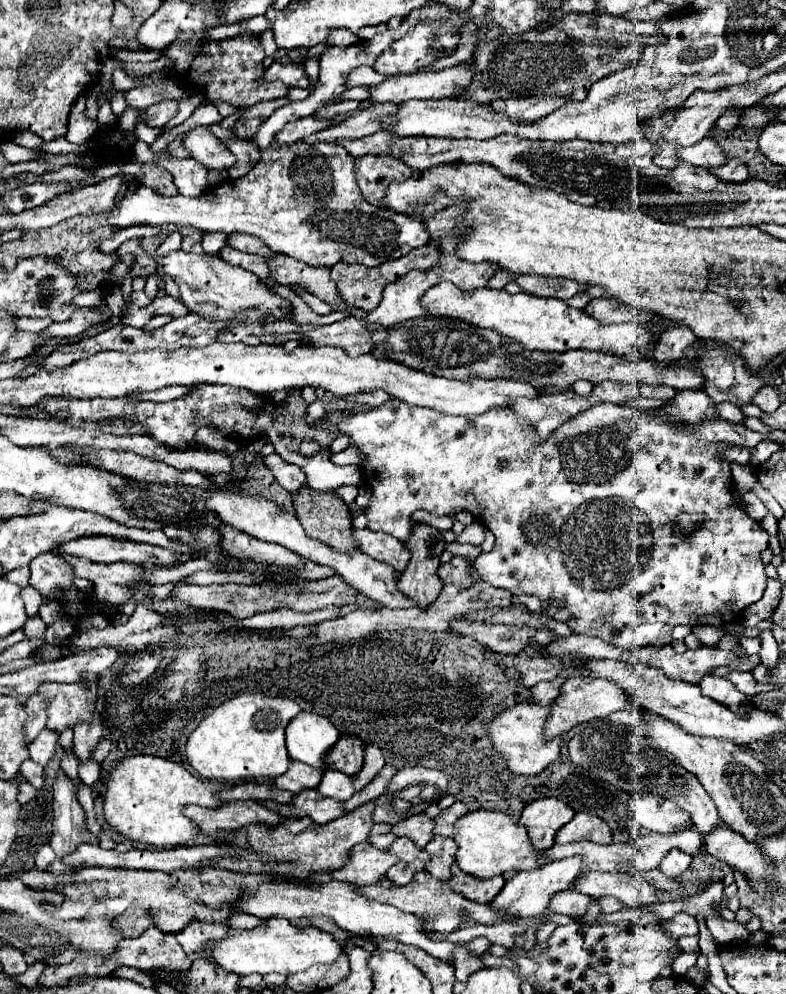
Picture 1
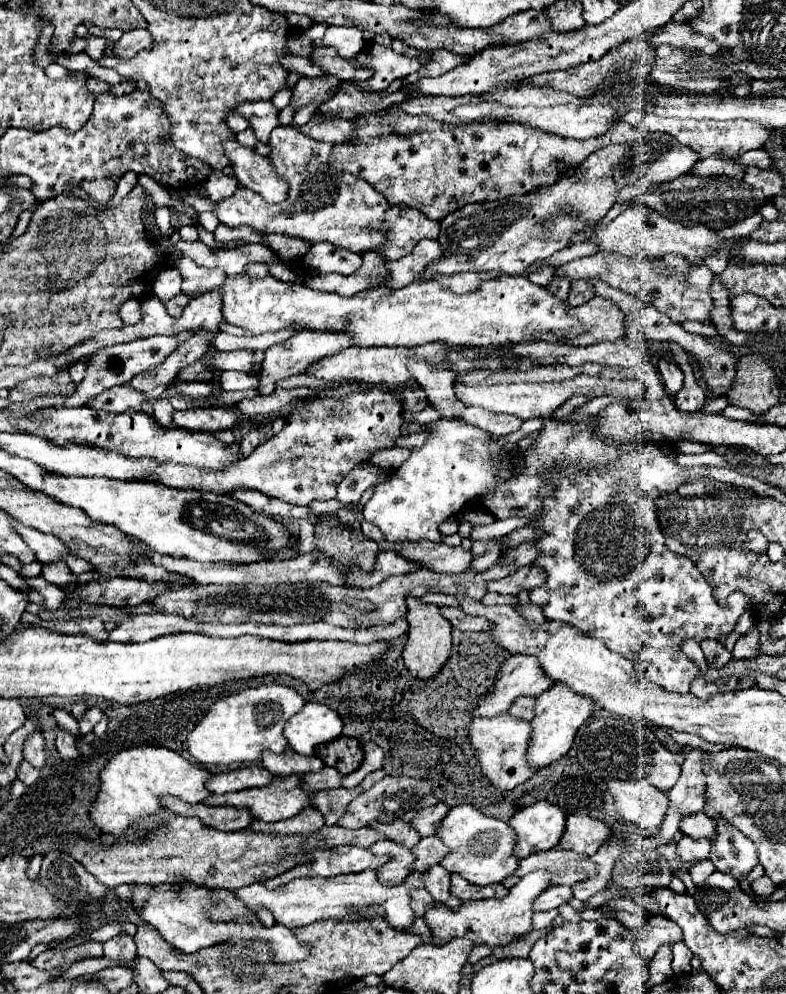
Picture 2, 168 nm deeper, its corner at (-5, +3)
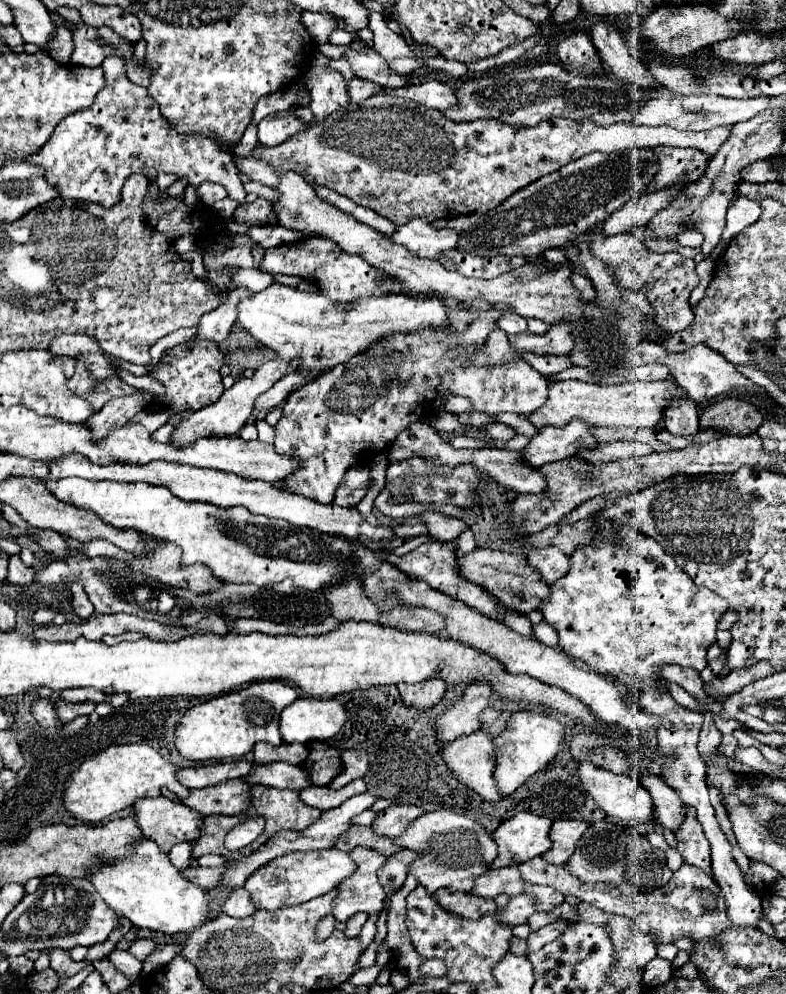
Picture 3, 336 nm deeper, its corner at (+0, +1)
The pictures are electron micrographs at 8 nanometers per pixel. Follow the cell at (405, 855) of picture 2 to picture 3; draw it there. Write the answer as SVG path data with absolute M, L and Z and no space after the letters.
M361 847L353 849L349 855L351 855L351 859L355 861L357 869L353 871L353 875L349 875L345 881L341 881L341 885L337 885L339 895L335 897L335 903L333 903L333 917L335 917L335 927L337 927L337 929L343 929L343 925L347 923L347 919L349 919L351 915L355 915L357 911L365 911L365 913L369 914L369 919L363 926L359 938L361 948L365 951L377 933L376 922L381 911L383 911L383 903L385 903L385 897L387 897L383 885L381 885L379 879L377 879L377 869L385 863L385 855L381 855L381 853L377 853L377 851L361 849Z

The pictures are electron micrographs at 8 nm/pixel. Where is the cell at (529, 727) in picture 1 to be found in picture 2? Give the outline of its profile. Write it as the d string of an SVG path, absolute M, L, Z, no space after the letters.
M500 713L494 717L476 717L470 723L470 743L478 755L480 767L498 789L504 789L504 791L514 789L516 785L524 783L538 771L526 759L530 735L532 735L530 721L516 719L510 713Z

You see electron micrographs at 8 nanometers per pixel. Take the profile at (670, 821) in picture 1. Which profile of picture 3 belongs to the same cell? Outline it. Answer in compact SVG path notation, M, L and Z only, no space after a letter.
M589 761L579 763L577 775L579 775L583 787L587 789L587 793L595 799L597 807L601 807L607 815L619 817L619 819L627 819L627 821L637 821L637 823L653 821L653 799L651 799L649 791L645 787L641 787L641 783L633 781L633 777L629 777L629 775L615 775L611 771L595 767Z

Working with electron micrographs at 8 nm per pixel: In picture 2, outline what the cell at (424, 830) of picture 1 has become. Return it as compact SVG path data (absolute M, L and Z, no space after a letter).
M396 819L396 821L388 823L388 825L382 825L382 823L380 823L380 825L378 825L378 823L370 823L368 827L378 829L380 833L386 835L386 839L390 839L390 841L398 841L398 843L410 847L410 849L422 839L420 833L418 833L410 823L406 823L406 821L402 821L402 819Z

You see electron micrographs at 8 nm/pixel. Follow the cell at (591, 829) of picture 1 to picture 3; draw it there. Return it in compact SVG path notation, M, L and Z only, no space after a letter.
M557 819L551 825L549 839L553 841L551 851L543 853L541 857L553 865L563 865L569 861L569 857L575 853L575 845L585 833L587 823L577 821L577 819Z

